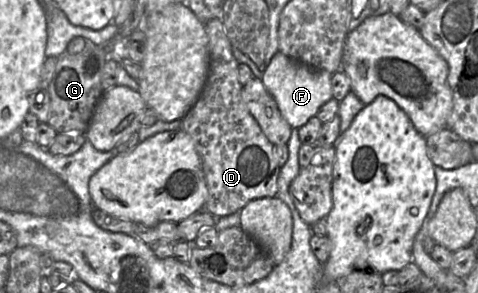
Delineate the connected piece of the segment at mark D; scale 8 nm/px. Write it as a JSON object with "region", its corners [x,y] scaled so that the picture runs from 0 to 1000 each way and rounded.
{"region":[[[448,58],[425,78],[439,140],[437,259],[416,338],[379,410],[379,440],[402,468],[423,549],[435,645],[433,724],[450,741],[464,741],[502,724],[515,696],[533,679],[575,672],[582,655],[588,567],[573,526],[573,495],[554,464],[508,345],[508,294],[498,270],[500,215],[487,188],[485,154],[464,68]]]}

